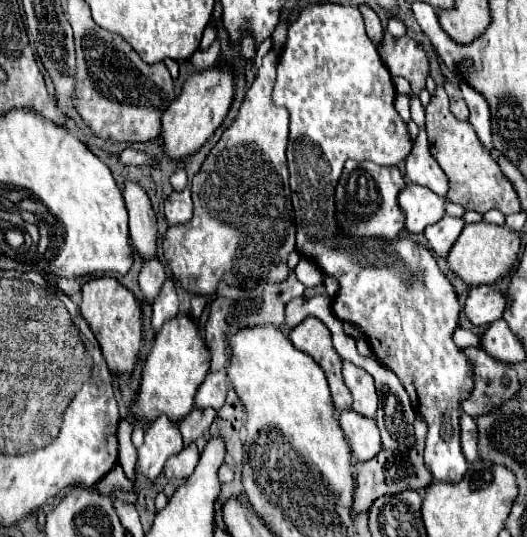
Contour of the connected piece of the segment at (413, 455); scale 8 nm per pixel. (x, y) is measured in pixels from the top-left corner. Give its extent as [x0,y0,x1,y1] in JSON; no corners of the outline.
[351,447,431,515]

